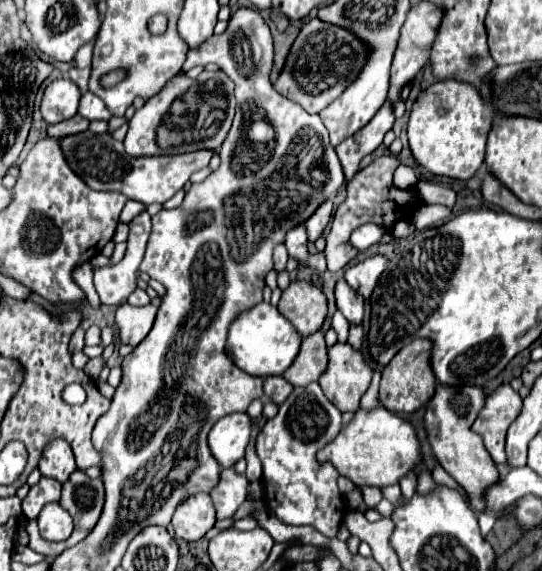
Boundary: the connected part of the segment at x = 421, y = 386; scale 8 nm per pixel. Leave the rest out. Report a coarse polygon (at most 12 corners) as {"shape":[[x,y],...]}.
{"shape":[[414,339],[382,369],[380,403],[412,413],[434,393],[432,341]]}

